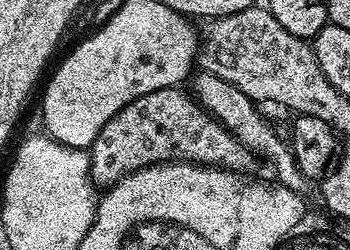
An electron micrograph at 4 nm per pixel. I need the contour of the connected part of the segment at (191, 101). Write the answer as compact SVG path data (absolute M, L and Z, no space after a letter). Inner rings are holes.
M185 88L161 89L140 95L128 107L116 111L96 135L88 150L90 179L98 187L115 185L120 179L144 167L164 165L168 161L191 161L249 174L256 158L245 149L217 119Z

